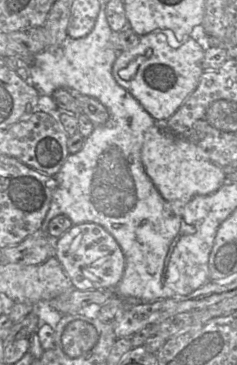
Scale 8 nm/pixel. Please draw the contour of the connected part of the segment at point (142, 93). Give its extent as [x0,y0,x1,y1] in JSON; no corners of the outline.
[112,33,204,123]

